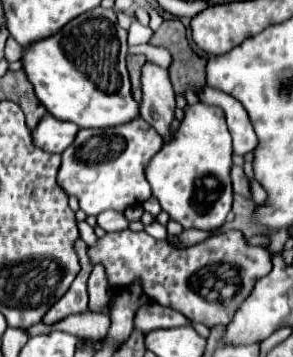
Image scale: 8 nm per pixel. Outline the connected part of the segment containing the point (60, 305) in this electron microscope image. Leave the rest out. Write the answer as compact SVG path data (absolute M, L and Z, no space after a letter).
M78 239L78 241L74 243L74 247L76 247L76 253L78 253L78 257L80 257L82 269L80 269L78 277L74 279L74 283L70 285L70 289L66 291L66 295L44 315L42 321L44 321L46 325L52 325L52 323L56 323L56 321L60 321L60 319L64 319L64 317L68 317L68 315L72 315L72 313L82 313L82 311L88 309L86 281L88 281L90 271L92 271L92 261L90 261L90 257L88 257L88 245L86 245L82 239Z

